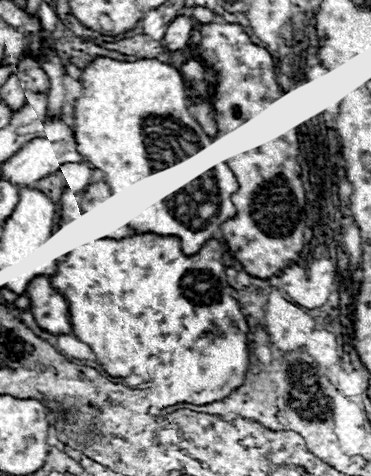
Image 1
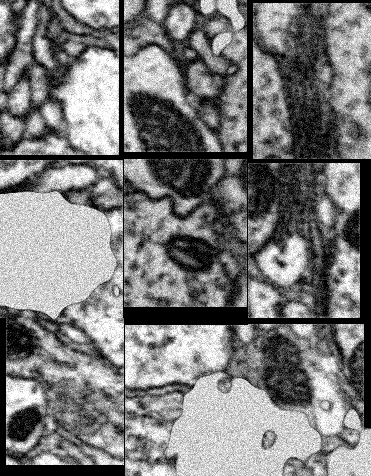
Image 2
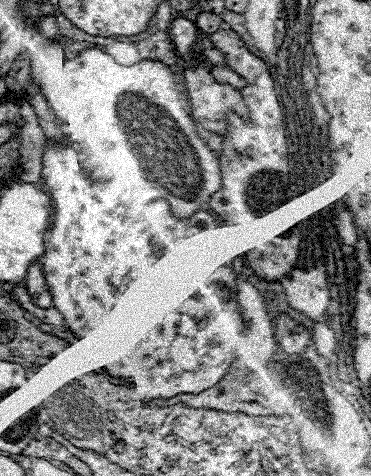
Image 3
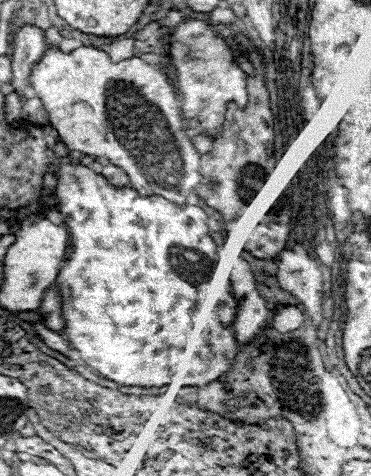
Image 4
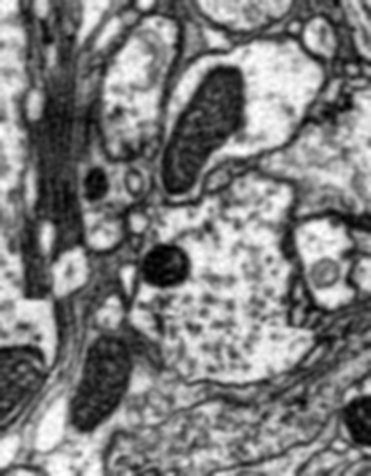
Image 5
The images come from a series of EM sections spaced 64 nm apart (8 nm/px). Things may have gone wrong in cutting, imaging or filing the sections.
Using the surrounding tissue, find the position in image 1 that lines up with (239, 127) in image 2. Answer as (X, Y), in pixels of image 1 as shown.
(249, 156)

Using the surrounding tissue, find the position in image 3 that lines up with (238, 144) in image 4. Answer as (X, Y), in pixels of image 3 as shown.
(249, 157)

